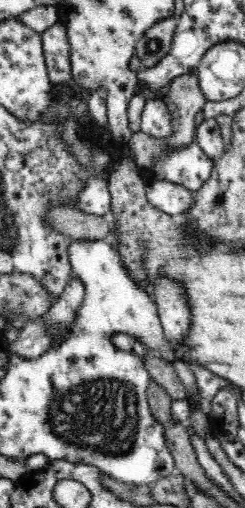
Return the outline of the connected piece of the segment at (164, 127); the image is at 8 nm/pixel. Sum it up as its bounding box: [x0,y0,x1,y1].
[140,96,173,138]

